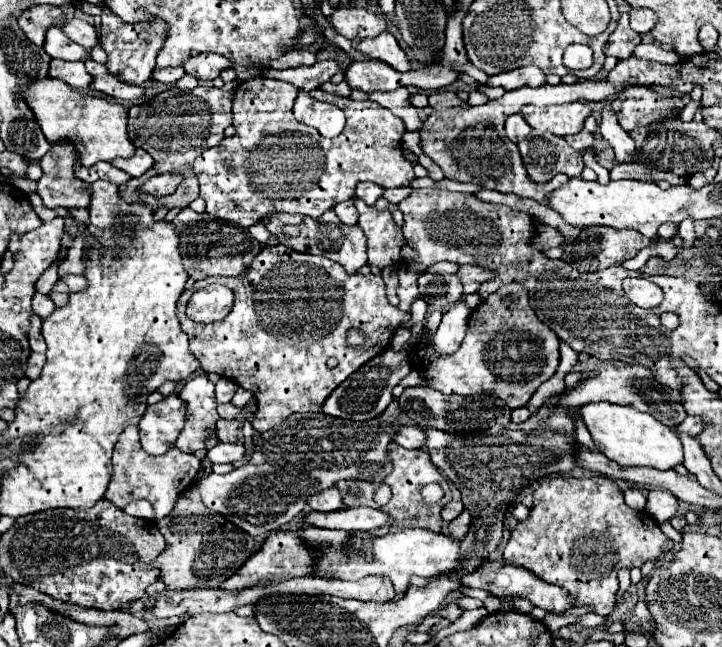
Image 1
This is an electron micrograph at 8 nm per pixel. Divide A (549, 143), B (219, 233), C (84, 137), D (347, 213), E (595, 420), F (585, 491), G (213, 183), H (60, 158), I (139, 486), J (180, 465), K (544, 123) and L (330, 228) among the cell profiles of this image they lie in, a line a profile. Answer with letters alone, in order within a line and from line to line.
A
B
C
D
E
F
G
H
I J
K
L

